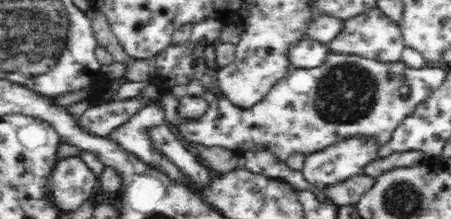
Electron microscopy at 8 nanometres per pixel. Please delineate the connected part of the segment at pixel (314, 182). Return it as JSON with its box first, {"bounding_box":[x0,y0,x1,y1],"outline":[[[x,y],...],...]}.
{"bounding_box":[299,139,376,191],"outline":[[[347,139],[308,155],[303,160],[303,167],[299,172],[305,183],[315,191],[327,190],[327,187],[333,187],[350,177],[363,174],[365,165],[372,161],[372,155],[376,149],[374,145],[364,145],[364,141]]]}

